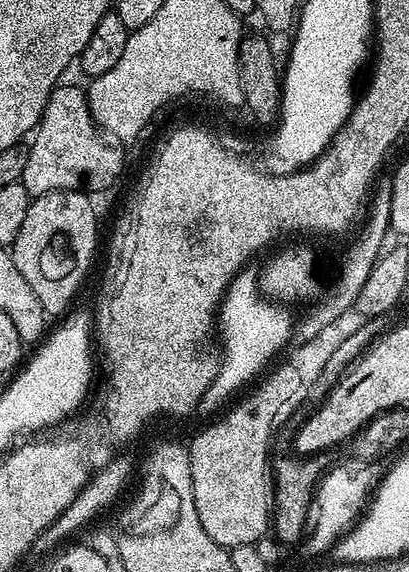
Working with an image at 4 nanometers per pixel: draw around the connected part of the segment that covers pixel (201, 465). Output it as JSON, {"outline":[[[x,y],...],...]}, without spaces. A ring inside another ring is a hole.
{"outline":[[[283,363],[279,369],[273,369],[271,368],[249,390],[251,393],[239,405],[231,404],[230,410],[227,408],[221,416],[211,420],[209,422],[211,425],[207,429],[200,430],[195,435],[194,442],[189,442],[188,445],[196,515],[200,515],[200,523],[204,527],[204,531],[208,531],[212,540],[217,545],[226,546],[227,550],[237,545],[257,545],[261,537],[267,536],[272,525],[274,475],[272,472],[272,456],[270,457],[270,440],[274,437],[274,424],[277,423],[282,408],[285,405],[292,404],[297,399],[298,392],[303,392],[304,389],[299,372],[289,363]]]}

